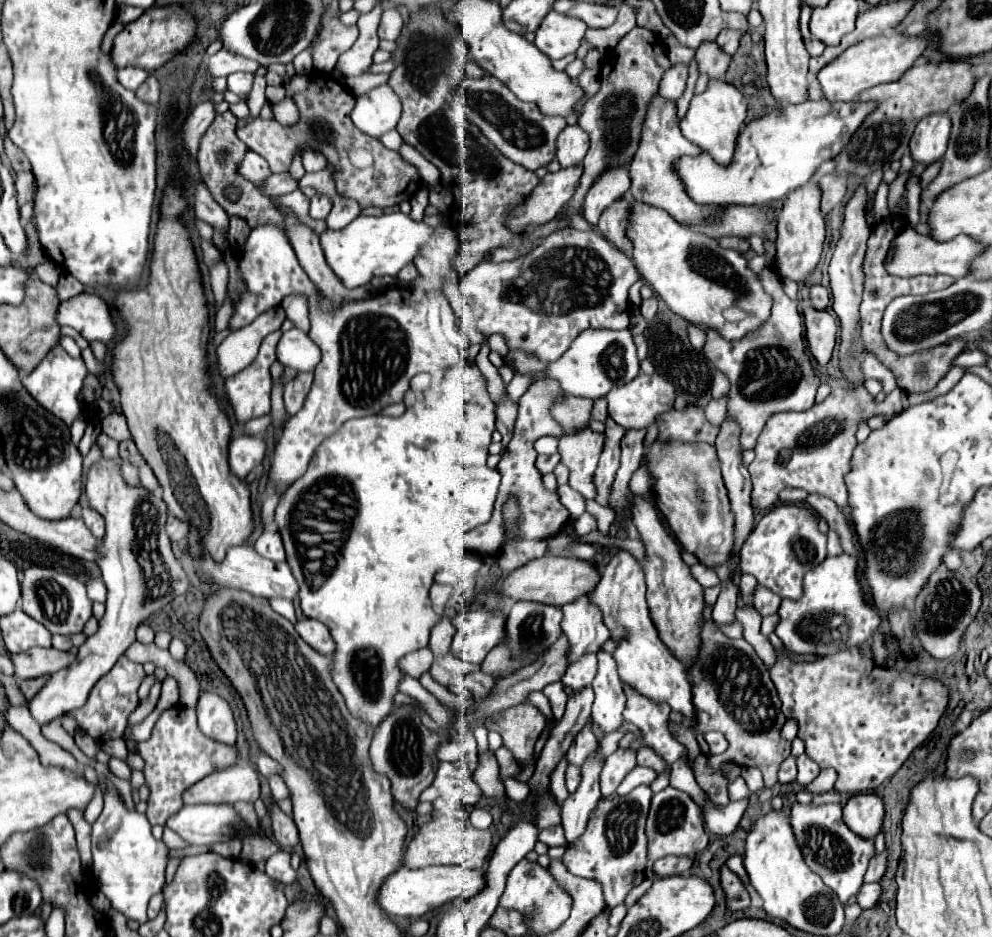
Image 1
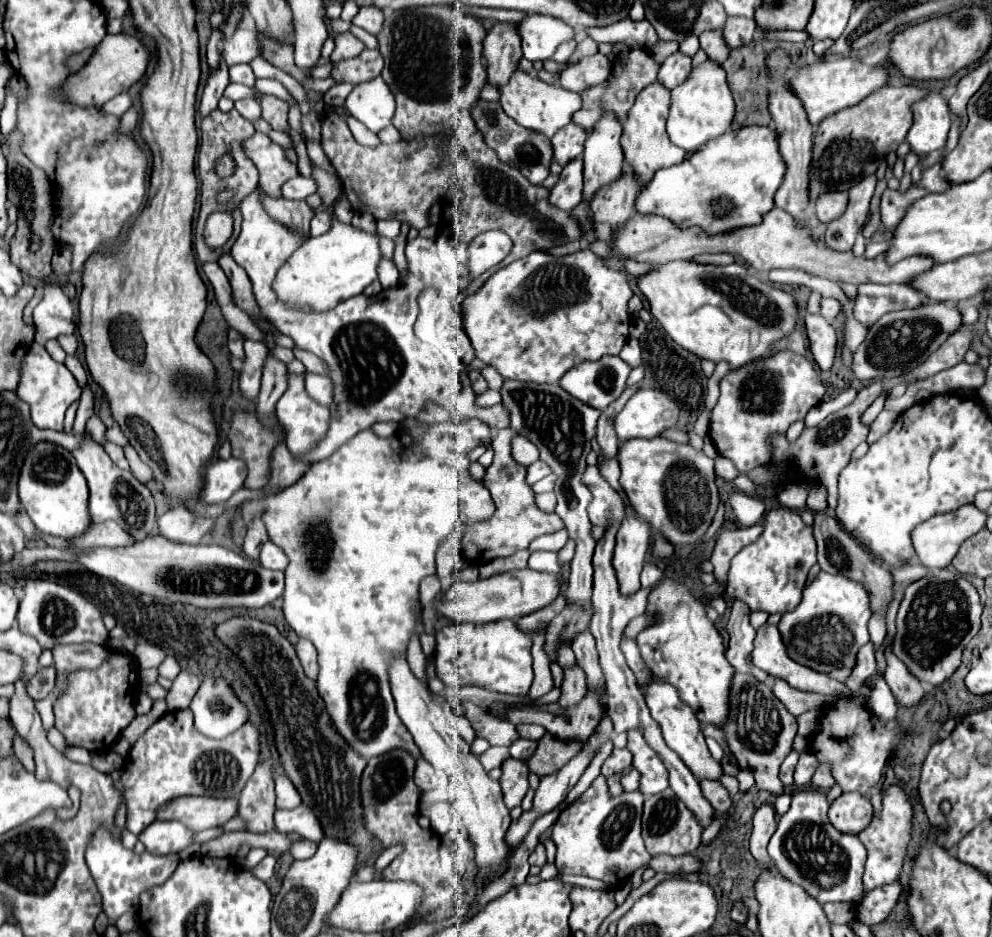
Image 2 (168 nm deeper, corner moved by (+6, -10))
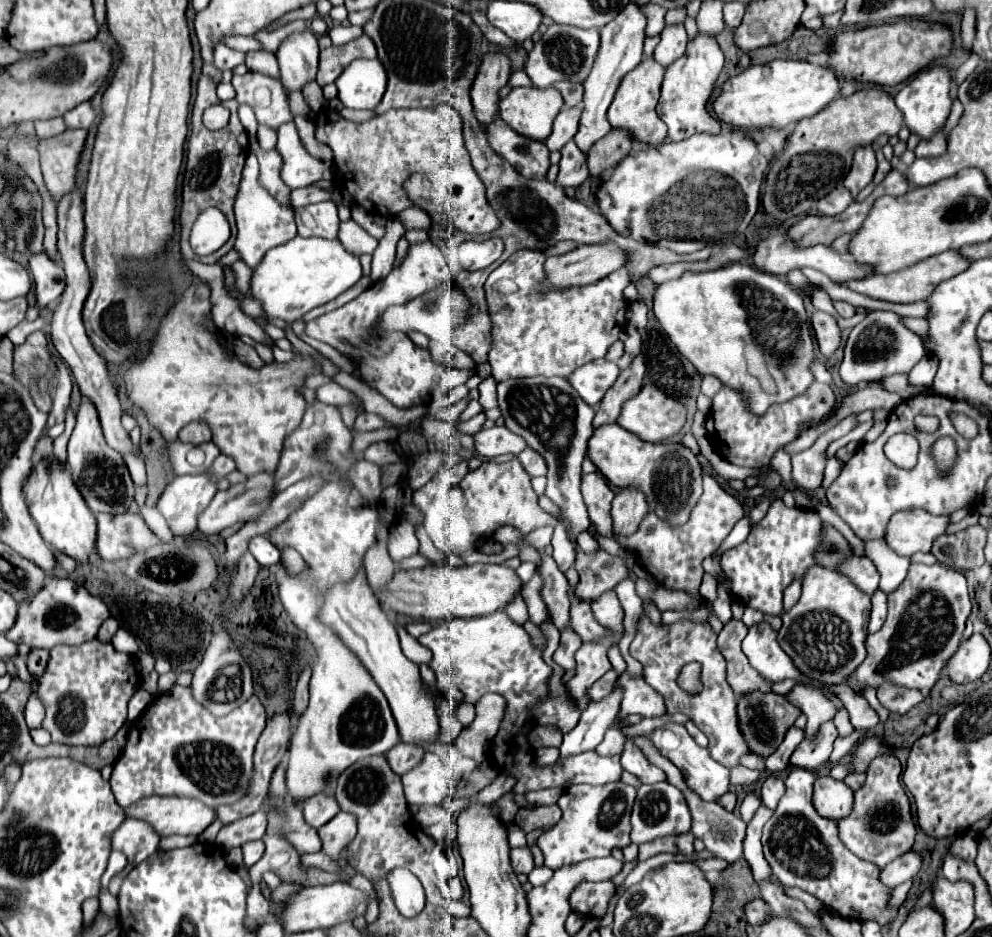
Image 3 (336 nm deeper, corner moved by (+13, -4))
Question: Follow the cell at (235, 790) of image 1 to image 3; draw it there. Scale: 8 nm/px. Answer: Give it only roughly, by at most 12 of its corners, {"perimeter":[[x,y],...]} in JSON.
{"perimeter":[[150,796],[124,808],[160,838],[202,834],[214,810],[188,798]]}

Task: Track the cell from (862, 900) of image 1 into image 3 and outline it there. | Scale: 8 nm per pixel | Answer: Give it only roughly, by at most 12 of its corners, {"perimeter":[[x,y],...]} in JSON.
{"perimeter":[[916,850],[892,860],[880,874],[890,888],[910,880],[922,866]]}

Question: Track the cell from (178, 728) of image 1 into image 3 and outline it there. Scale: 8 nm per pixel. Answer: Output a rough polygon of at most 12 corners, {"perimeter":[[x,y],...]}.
{"perimeter":[[174,684],[132,722],[110,778],[126,808],[250,788],[266,712],[218,718]]}

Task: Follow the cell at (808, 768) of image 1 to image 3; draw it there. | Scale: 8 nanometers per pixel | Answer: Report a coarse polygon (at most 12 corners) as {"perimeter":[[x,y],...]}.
{"perimeter":[[828,720],[794,750],[790,764],[818,770],[838,738]]}

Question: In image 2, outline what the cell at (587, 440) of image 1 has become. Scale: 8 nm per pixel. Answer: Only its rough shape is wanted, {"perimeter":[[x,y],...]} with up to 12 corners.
{"perimeter":[[597,466],[581,482],[593,494],[591,522],[607,526],[625,514],[621,496]]}

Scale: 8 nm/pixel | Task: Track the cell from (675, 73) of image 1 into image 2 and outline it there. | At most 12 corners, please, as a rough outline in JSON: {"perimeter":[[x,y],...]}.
{"perimeter":[[675,52],[661,64],[659,84],[673,90],[691,74],[691,58]]}

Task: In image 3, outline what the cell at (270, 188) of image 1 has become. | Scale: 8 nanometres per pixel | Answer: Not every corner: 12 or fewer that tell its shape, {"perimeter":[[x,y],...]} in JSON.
{"perimeter":[[294,122],[278,130],[280,176],[292,190],[334,178],[332,162],[300,146]]}

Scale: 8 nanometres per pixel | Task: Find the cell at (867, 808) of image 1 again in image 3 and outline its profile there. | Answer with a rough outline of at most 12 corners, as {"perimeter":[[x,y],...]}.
{"perimeter":[[830,776],[814,782],[814,808],[830,820],[846,818],[852,790]]}

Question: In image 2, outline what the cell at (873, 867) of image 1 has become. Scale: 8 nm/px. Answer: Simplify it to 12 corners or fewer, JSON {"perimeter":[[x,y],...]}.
{"perimeter":[[885,790],[859,840],[865,892],[897,880],[911,840],[911,804]]}

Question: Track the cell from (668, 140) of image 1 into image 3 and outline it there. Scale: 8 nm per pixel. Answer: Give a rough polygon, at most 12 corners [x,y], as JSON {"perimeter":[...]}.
{"perimeter":[[644,58],[630,70],[608,108],[614,128],[662,144],[656,114],[664,68]]}

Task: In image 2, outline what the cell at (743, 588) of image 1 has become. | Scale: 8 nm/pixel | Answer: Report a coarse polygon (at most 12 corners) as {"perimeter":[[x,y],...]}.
{"perimeter":[[733,600],[729,612],[727,660],[749,672],[755,628],[751,608]]}

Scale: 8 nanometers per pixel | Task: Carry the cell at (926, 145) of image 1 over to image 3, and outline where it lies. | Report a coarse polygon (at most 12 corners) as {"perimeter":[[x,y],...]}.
{"perimeter":[[930,64],[894,102],[910,132],[930,138],[952,108],[952,74]]}

